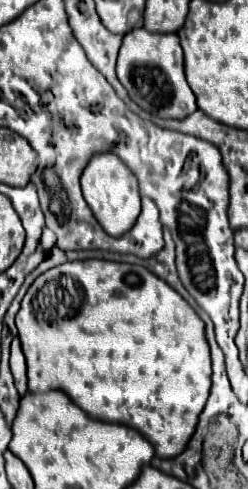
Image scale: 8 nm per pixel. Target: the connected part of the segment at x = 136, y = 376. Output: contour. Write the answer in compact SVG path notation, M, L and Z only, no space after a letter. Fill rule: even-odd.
M95 258L93 260L73 260L73 262L65 262L61 266L55 266L55 268L47 270L45 274L37 276L37 280L27 290L27 294L21 302L21 310L17 314L17 328L19 328L23 354L27 358L27 378L29 378L31 392L63 390L91 418L119 422L119 424L139 430L153 444L155 454L159 458L175 458L185 450L189 438L195 432L197 418L199 418L201 410L205 408L205 402L207 402L209 390L211 390L211 358L209 358L209 344L205 338L205 324L197 316L197 312L187 304L187 300L183 300L167 282L157 278L145 266L111 262L111 260L95 260Z

